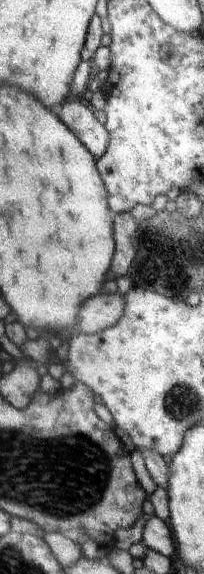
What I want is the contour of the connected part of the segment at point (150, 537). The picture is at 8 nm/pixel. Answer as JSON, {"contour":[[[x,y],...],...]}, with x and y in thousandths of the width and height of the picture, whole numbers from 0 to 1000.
{"contour":[[[725,901],[676,923],[676,930],[725,955],[828,972],[868,965],[838,920],[779,901]]]}

